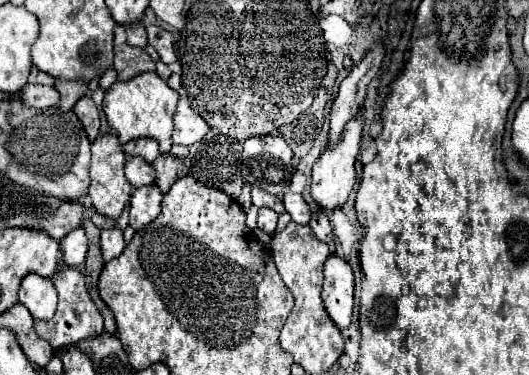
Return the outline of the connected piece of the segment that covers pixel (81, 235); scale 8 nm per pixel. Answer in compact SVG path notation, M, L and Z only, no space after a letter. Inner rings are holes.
M76 229L68 237L60 241L62 247L62 259L70 267L82 267L86 261L86 251L88 251L88 237L84 229Z

